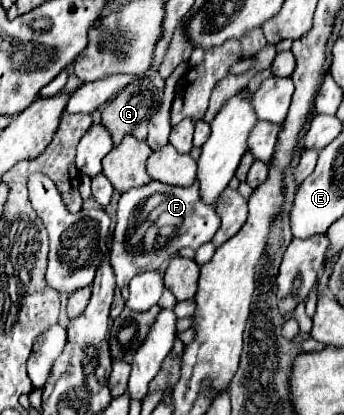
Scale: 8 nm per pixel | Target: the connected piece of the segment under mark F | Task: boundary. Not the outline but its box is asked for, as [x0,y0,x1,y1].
[110,181,218,287]

